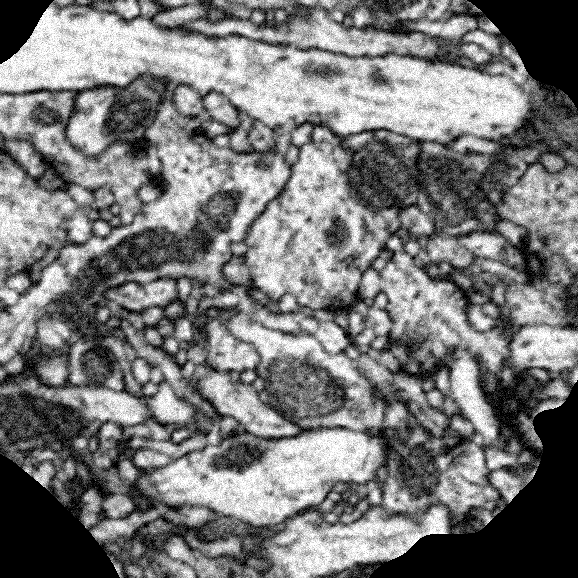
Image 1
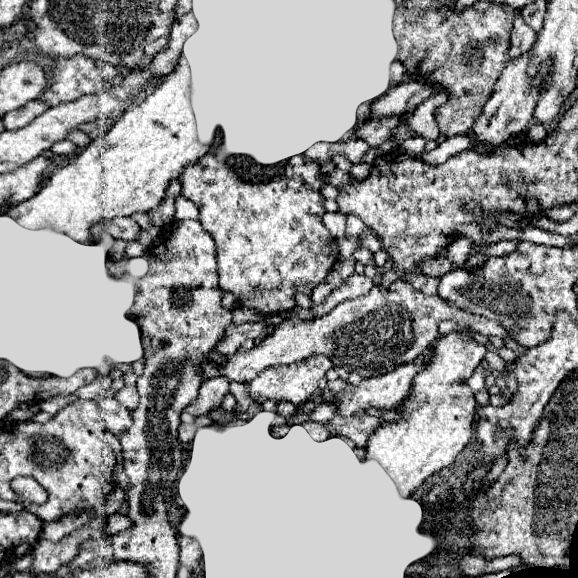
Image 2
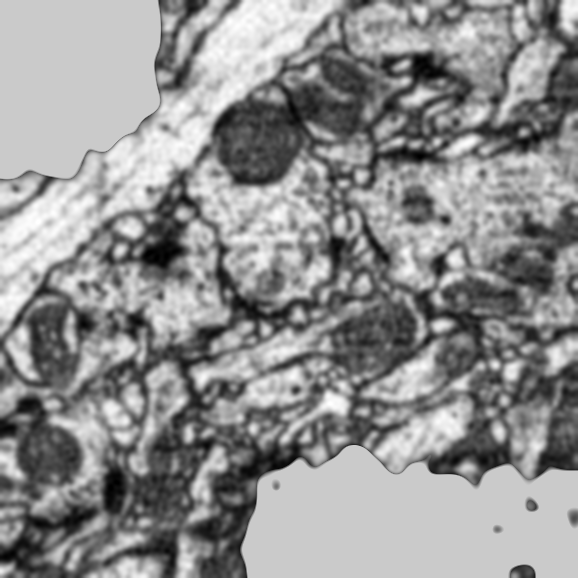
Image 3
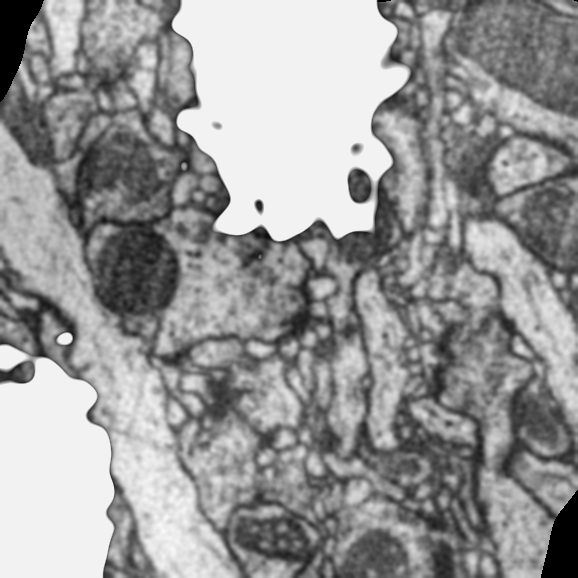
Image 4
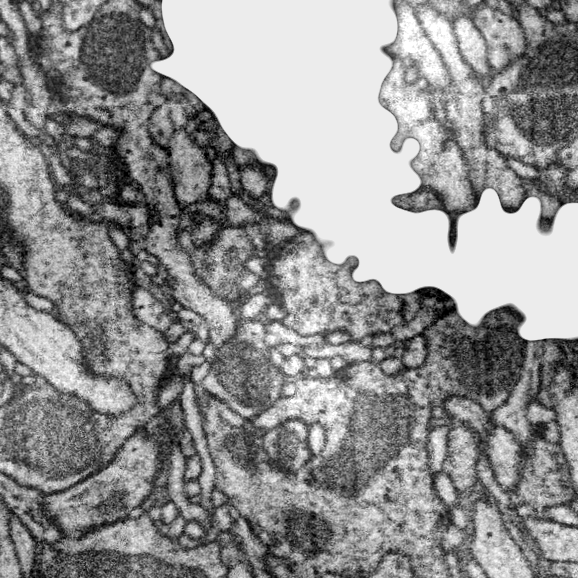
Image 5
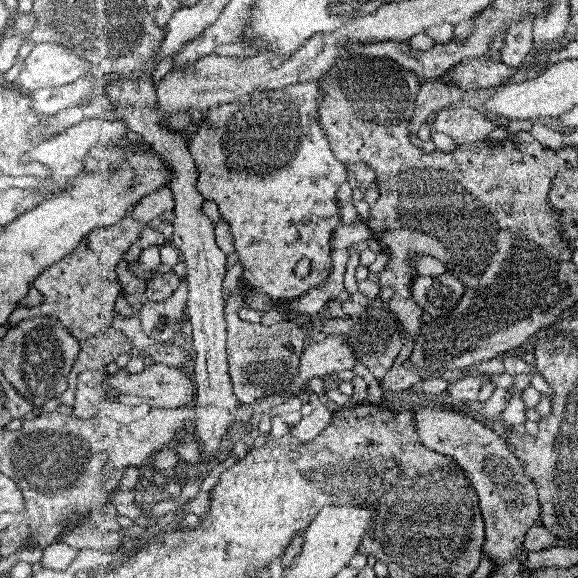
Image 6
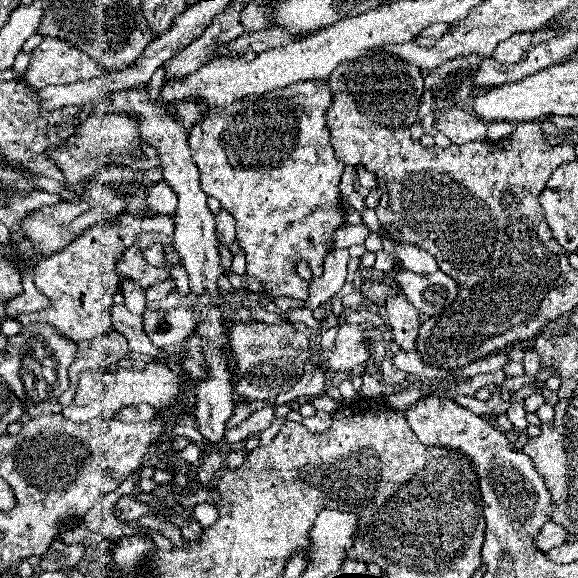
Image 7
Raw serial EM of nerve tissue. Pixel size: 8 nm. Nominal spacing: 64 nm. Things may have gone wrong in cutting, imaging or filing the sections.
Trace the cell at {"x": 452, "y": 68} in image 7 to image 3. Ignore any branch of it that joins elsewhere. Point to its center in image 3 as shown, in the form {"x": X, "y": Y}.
{"x": 393, "y": 122}

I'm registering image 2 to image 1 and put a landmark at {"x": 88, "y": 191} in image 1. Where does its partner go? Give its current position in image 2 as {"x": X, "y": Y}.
{"x": 87, "y": 385}

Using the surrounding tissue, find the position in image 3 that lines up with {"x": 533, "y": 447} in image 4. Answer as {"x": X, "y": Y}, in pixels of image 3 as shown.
{"x": 212, "y": 570}

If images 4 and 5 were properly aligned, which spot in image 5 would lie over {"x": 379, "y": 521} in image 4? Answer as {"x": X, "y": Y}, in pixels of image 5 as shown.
{"x": 128, "y": 99}

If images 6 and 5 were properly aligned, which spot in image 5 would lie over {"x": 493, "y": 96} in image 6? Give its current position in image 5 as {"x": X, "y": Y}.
{"x": 488, "y": 487}

